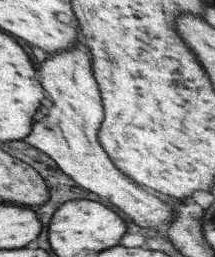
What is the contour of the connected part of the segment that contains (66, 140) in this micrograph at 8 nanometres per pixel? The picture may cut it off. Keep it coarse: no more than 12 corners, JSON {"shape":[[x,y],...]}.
{"shape":[[88,49],[40,65],[54,107],[26,143],[136,225],[175,219],[100,145],[104,111]]}

